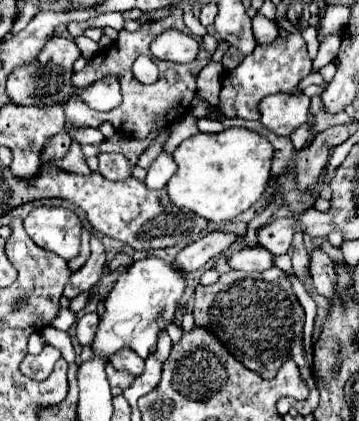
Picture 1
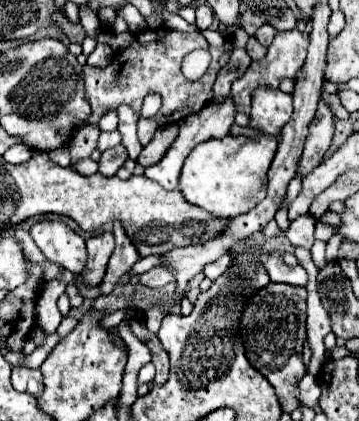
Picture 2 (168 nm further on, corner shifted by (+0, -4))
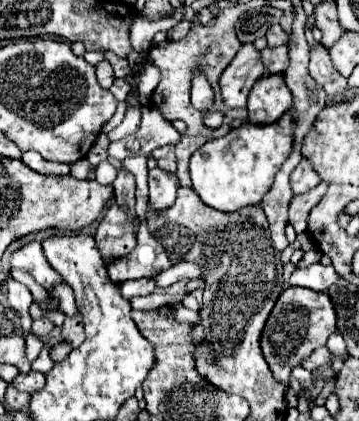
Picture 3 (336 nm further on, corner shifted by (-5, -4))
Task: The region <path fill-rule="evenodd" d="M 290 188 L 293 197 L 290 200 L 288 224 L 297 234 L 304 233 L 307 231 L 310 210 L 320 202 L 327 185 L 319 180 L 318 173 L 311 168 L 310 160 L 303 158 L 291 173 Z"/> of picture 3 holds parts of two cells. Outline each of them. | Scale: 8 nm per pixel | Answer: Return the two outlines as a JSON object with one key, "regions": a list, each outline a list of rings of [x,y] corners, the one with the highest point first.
{"regions":[[[[301,159],[300,164],[294,168],[290,176],[290,188],[293,195],[300,195],[318,186],[321,183],[318,173],[311,168],[310,160]]],[[[321,182],[310,192],[300,195],[293,195],[290,200],[288,224],[296,230],[296,233],[307,231],[307,220],[310,210],[322,199],[323,193],[326,193],[327,185]]]]}

